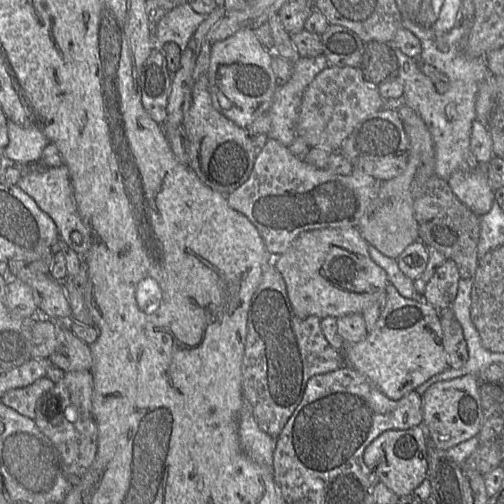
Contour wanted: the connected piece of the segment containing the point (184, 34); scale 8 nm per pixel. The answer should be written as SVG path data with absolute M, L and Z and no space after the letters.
M188 3L173 8L158 22L154 33L155 46L174 42L181 52L184 51L189 39L206 16L194 12Z

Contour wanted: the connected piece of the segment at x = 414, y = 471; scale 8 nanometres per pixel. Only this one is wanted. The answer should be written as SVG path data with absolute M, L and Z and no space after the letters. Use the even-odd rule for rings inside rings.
M416 426L407 430L387 430L364 450L364 463L398 497L410 495L426 479L428 471L426 430Z

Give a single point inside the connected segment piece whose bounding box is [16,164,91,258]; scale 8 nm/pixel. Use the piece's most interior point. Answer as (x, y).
(50, 187)

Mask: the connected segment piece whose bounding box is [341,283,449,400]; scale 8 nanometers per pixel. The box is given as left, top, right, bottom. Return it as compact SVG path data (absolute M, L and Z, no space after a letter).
M391 283L386 294L385 307L374 328L362 341L345 344L341 351L346 366L368 376L388 398L400 400L449 367L438 310L424 299L401 296Z

